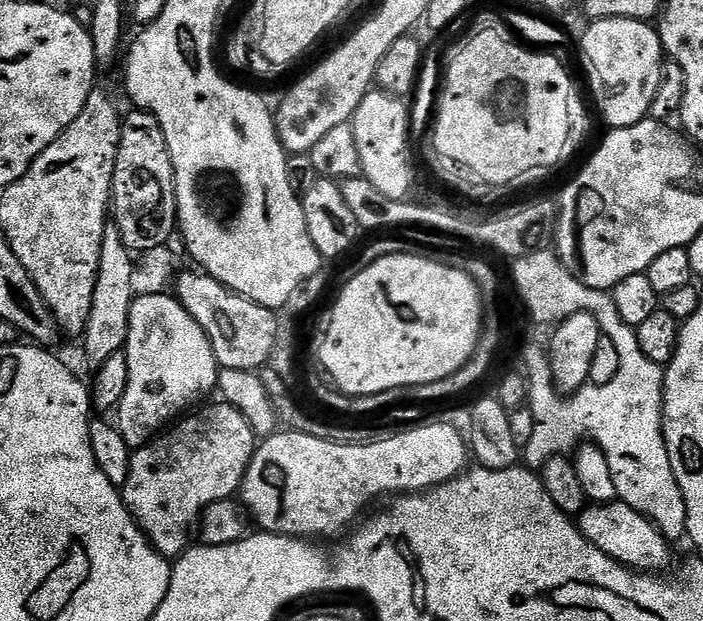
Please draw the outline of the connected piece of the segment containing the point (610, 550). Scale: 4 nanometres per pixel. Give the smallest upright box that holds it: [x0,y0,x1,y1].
[578,502,672,574]

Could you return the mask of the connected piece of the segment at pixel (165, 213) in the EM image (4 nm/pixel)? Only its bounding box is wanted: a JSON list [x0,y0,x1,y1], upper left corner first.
[110,110,177,254]

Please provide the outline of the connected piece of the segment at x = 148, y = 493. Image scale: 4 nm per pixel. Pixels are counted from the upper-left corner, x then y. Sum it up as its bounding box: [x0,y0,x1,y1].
[122,403,258,558]

